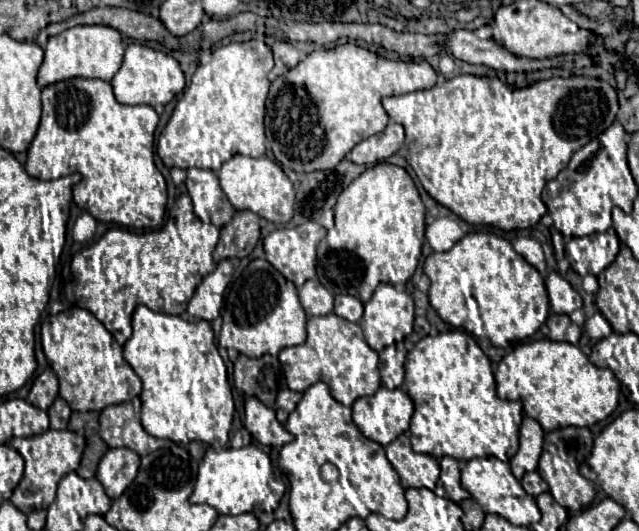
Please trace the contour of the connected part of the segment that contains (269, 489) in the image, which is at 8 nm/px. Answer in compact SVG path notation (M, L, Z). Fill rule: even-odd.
M255 444L243 446L239 450L213 450L209 448L199 464L199 474L195 490L189 501L193 504L209 504L219 514L245 514L245 512L273 512L286 491L282 479L274 478L269 454L265 454Z

